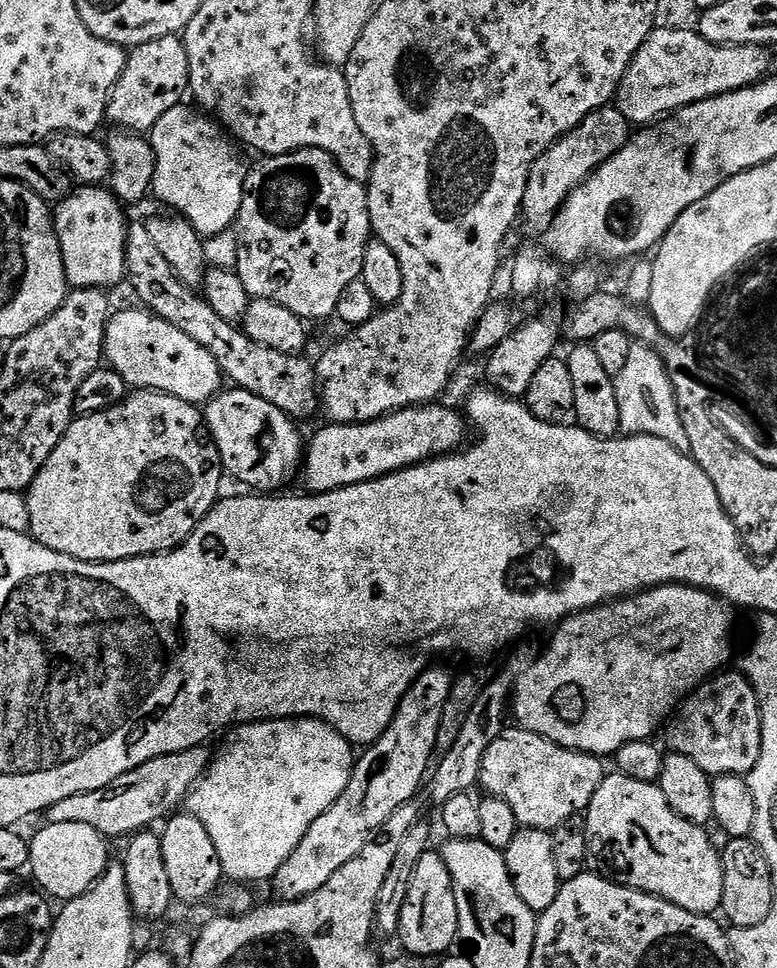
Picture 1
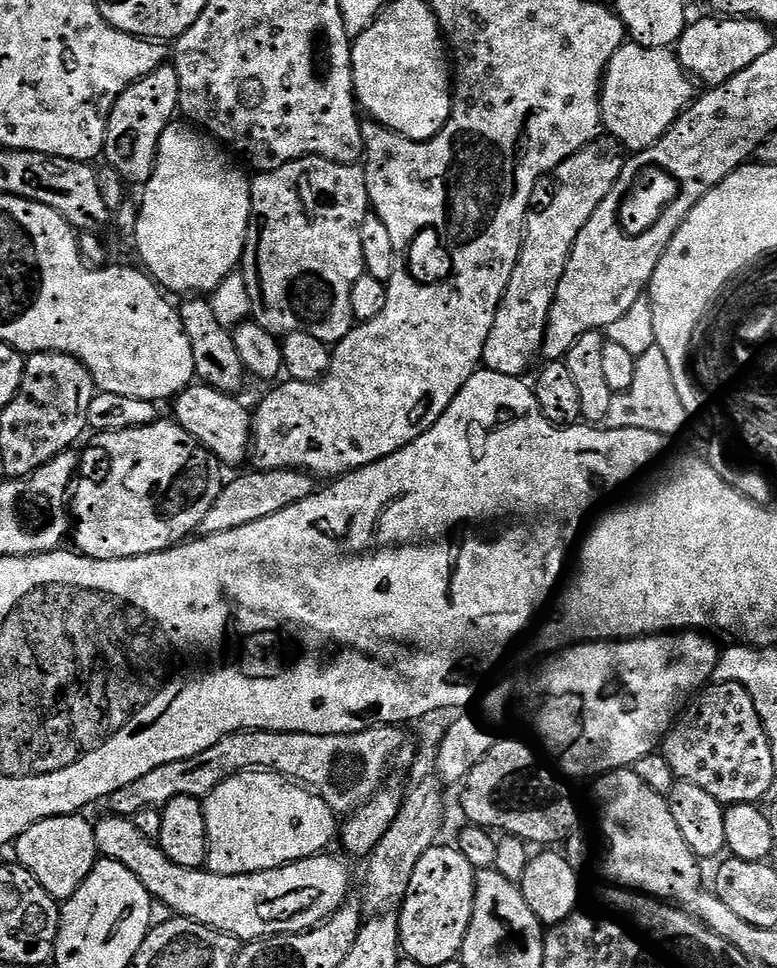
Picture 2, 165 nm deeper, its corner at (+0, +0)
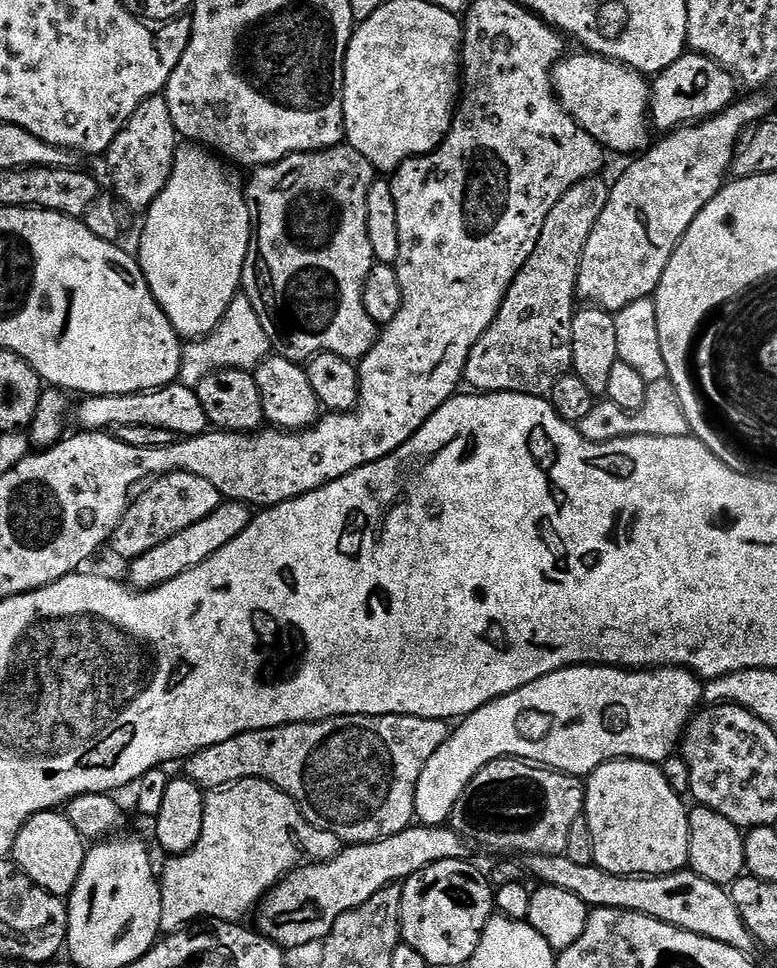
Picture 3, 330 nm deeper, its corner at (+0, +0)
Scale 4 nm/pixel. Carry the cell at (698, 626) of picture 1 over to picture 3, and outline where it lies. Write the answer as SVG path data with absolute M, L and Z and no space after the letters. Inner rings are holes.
M575 664L573 668L546 674L546 678L538 678L474 710L449 731L446 742L434 750L434 758L426 762L426 770L422 770L418 778L414 798L415 819L429 828L447 825L452 818L454 802L462 798L462 790L466 790L470 781L495 760L526 760L581 778L591 776L592 771L606 760L645 760L663 765L664 760L677 751L684 730L701 707L703 699L704 684L688 668L629 670L607 664Z

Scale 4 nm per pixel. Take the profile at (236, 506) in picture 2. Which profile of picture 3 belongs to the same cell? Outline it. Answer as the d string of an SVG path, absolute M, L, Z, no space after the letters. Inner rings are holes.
M238 500L221 502L218 510L214 510L214 514L206 514L206 518L202 518L202 522L194 522L194 526L186 526L186 530L178 530L178 534L174 534L174 538L166 538L166 542L162 542L162 546L154 546L154 550L146 550L146 554L131 561L127 565L127 583L133 589L143 590L157 588L159 584L173 580L178 574L206 562L206 558L218 554L218 550L222 550L222 546L234 542L234 538L238 538L238 534L242 534L242 530L246 530L253 515L253 509L247 504L241 504Z

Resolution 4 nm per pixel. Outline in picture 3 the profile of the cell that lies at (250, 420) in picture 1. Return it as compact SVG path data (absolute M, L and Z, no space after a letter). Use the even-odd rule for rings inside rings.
M167 384L165 388L156 388L153 392L135 392L134 394L114 394L113 396L84 396L81 404L74 408L74 420L86 432L115 430L122 426L154 426L158 430L170 430L177 438L198 436L209 427L206 410L198 398L195 387L182 384Z

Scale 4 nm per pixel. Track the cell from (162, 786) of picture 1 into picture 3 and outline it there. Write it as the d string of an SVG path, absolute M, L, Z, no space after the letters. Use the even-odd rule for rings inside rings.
M331 716L325 720L311 720L309 724L283 724L277 728L254 730L246 734L238 734L234 738L228 739L227 742L218 742L214 746L206 746L183 761L183 775L187 779L193 780L199 788L205 790L227 788L229 784L236 784L239 780L264 780L267 784L273 784L278 790L285 792L300 808L300 813L318 830L326 830L330 834L334 834L345 845L369 844L375 840L390 838L394 834L406 830L413 823L416 815L414 798L418 790L418 778L422 774L422 770L426 770L426 762L430 762L430 758L434 758L434 750L438 750L438 746L442 746L442 742L446 742L449 731L449 721L435 720L434 718L418 718L417 716Z

